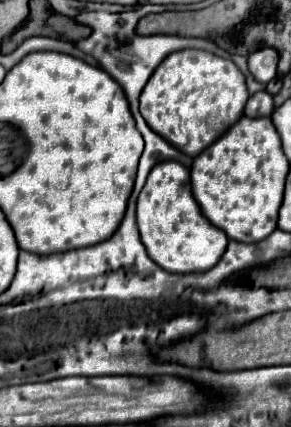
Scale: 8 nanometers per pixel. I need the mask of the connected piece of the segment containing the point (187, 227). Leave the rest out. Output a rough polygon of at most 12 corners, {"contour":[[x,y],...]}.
{"contour":[[175,160],[149,172],[137,224],[167,272],[213,268],[229,240]]}

